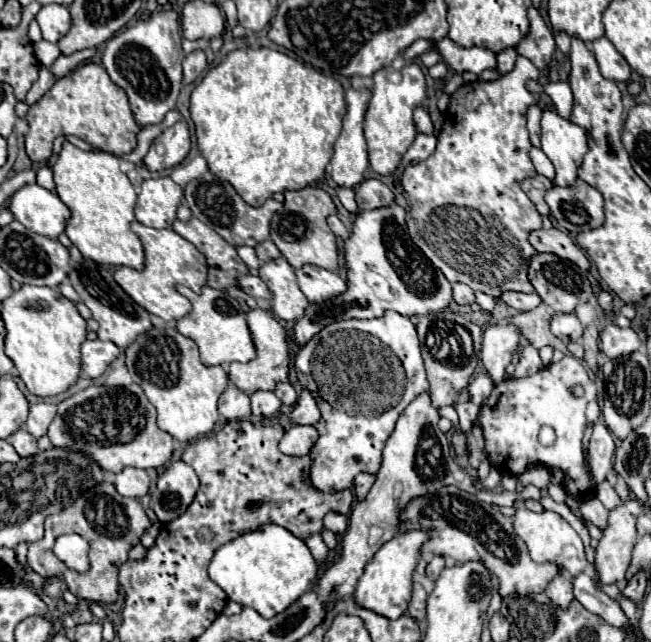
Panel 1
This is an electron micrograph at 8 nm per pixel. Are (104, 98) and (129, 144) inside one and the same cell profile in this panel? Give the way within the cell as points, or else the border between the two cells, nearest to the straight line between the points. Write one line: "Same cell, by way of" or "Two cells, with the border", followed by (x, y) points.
Same cell, by way of (117, 121)

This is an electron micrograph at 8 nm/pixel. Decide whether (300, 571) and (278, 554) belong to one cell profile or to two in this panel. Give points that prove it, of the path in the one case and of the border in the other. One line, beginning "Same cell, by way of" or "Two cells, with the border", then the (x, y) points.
Same cell, by way of (289, 562)

